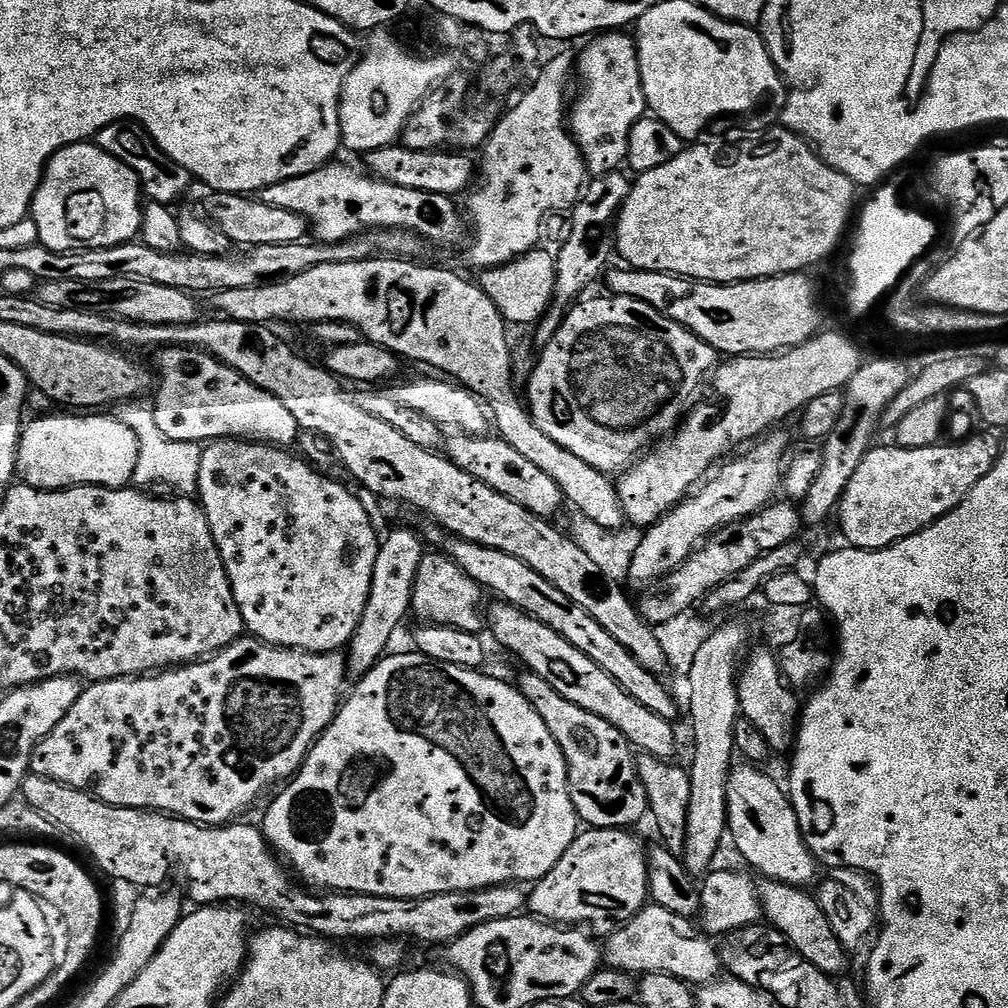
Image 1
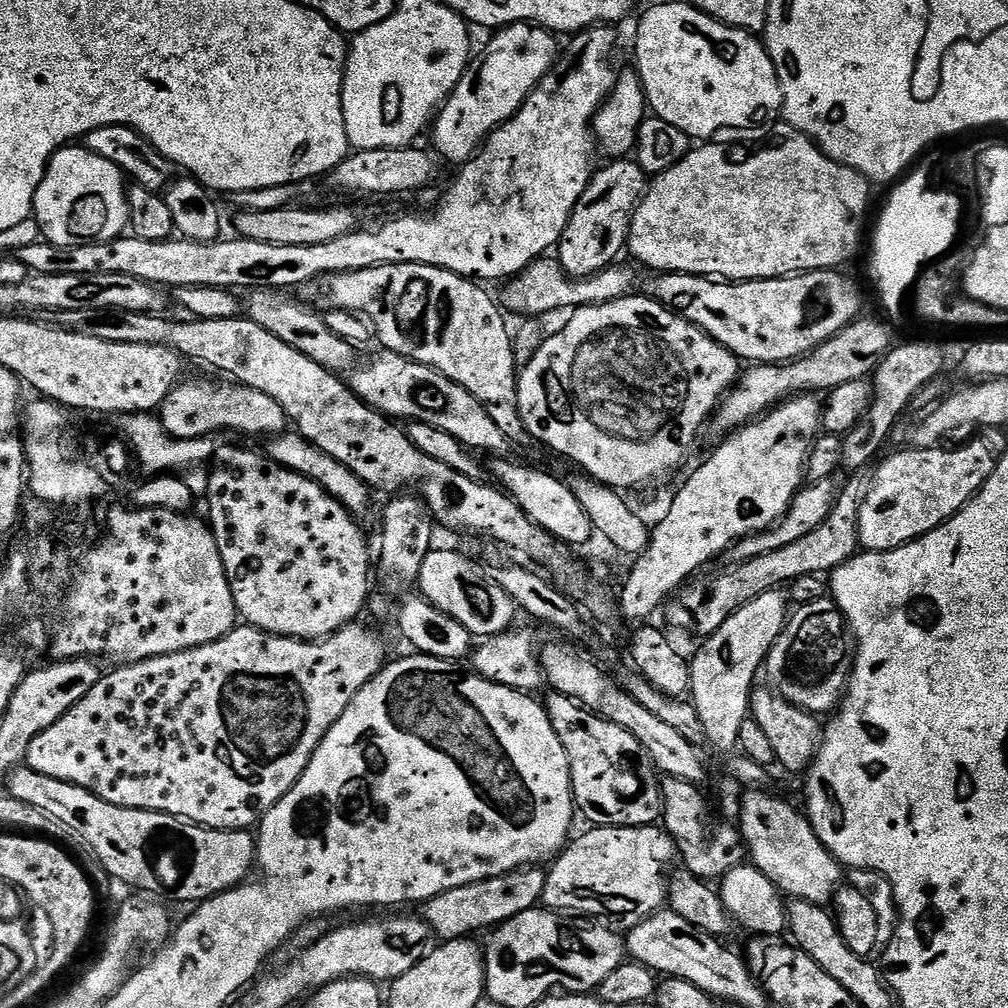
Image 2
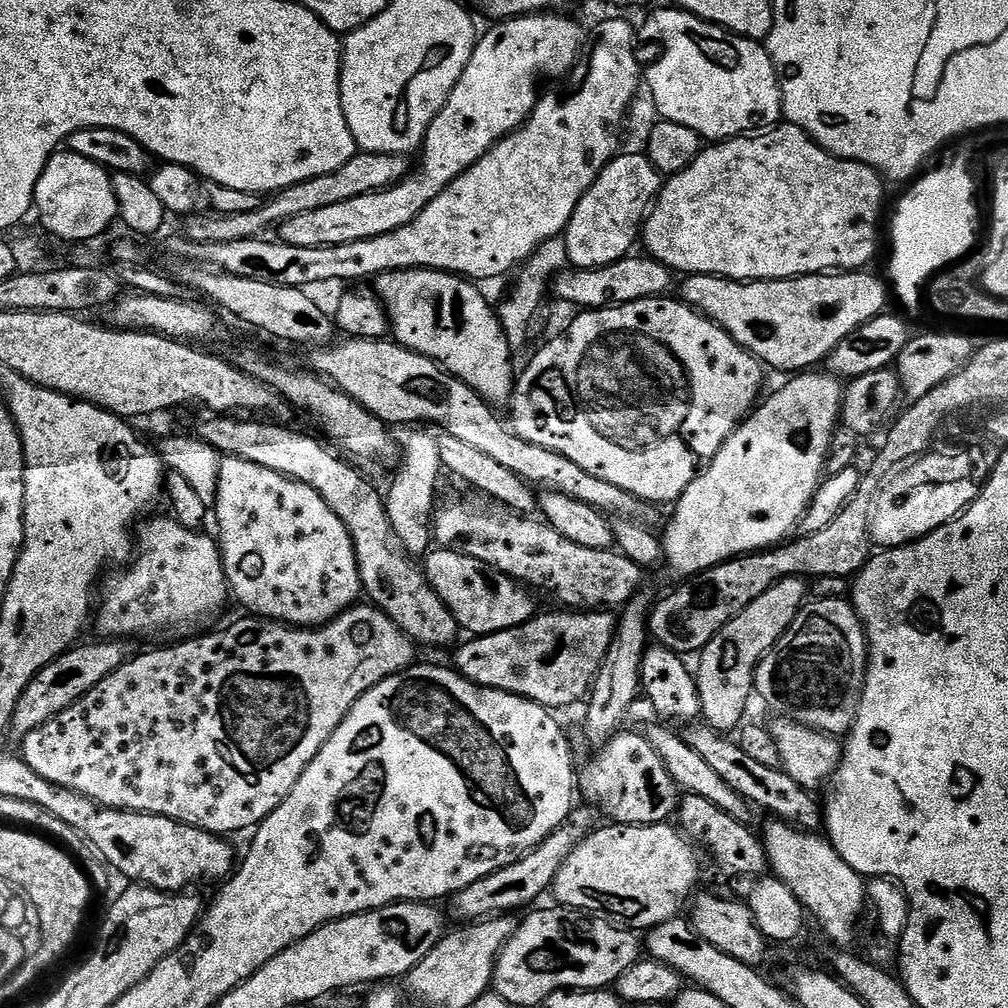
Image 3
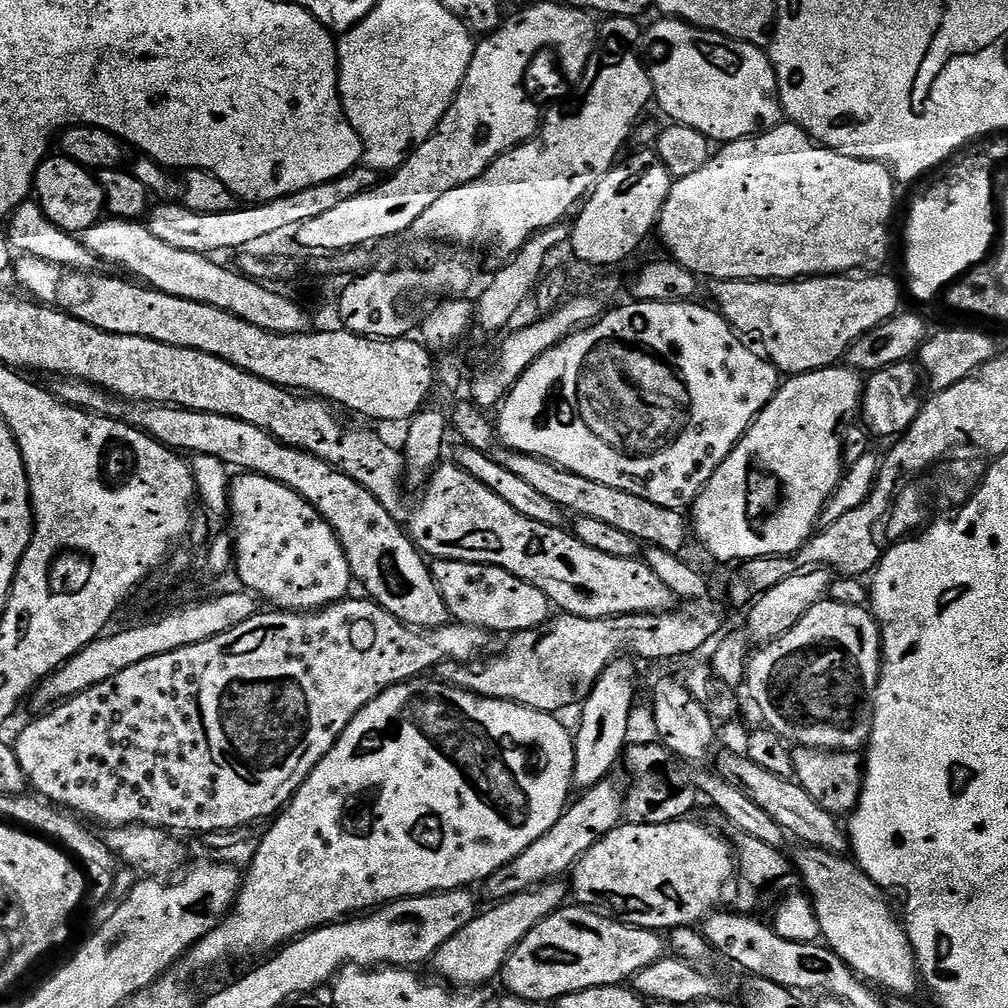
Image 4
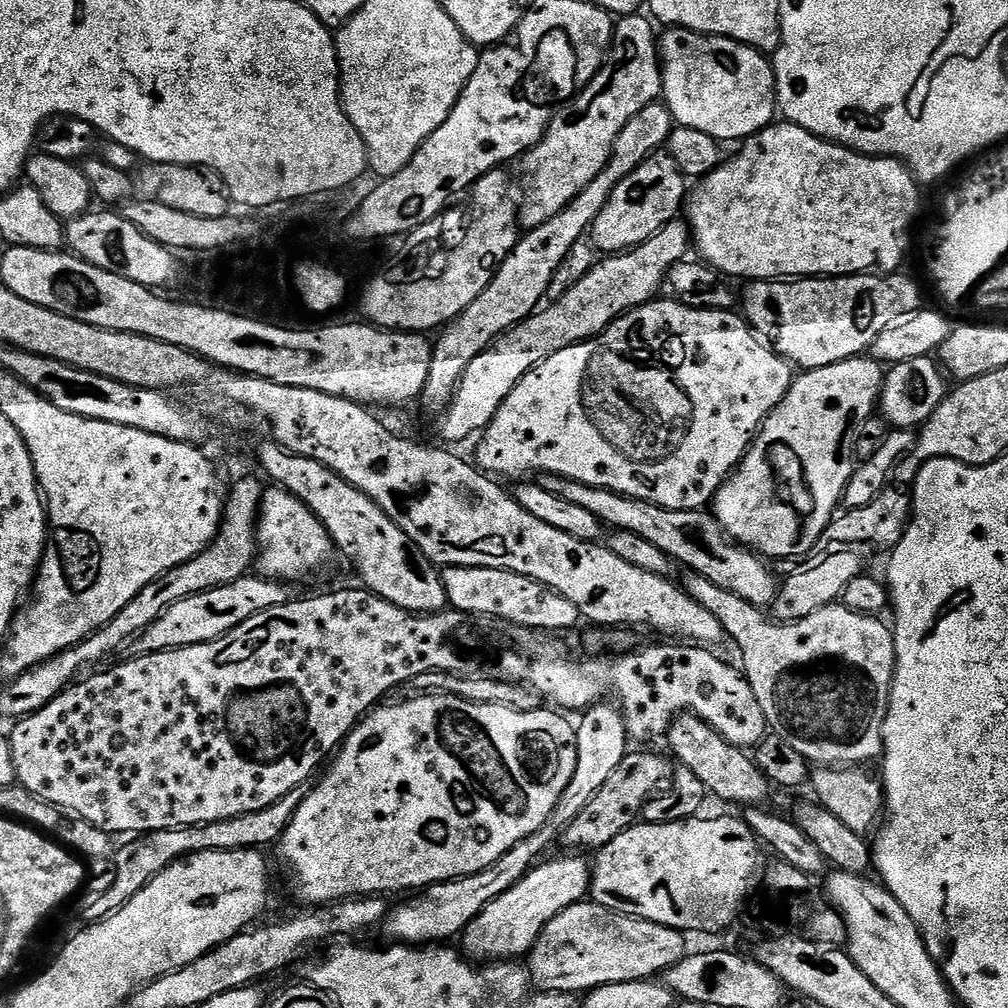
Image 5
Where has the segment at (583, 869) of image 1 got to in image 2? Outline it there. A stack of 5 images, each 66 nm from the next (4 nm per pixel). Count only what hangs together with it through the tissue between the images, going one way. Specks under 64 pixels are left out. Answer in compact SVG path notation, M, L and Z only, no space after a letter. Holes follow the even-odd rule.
M592 826L587 830L585 836L573 839L555 857L552 869L547 869L543 907L561 914L579 914L584 918L613 916L628 922L639 922L661 911L668 899L668 867L678 856L668 833L656 826Z

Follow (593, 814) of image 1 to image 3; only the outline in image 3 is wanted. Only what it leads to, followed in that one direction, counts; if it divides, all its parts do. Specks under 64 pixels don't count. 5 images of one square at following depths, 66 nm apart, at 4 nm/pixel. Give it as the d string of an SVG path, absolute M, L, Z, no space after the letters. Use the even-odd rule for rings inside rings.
M621 730L599 749L600 752L584 769L578 772L578 788L584 791L589 805L595 806L601 813L609 816L612 824L663 824L677 815L682 799L682 790L670 778L670 770L662 758L650 746L647 735Z

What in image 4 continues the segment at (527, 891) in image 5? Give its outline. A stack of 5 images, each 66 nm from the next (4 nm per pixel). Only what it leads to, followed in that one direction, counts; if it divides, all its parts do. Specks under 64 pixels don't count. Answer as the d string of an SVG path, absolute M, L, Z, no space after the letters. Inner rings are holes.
M547 882L539 885L538 890L531 890L524 893L518 893L517 896L508 900L502 900L493 903L492 908L481 911L473 916L470 922L466 922L466 926L462 926L462 930L458 930L458 934L454 934L454 938L450 938L450 942L446 942L437 950L434 957L434 965L436 964L435 975L443 978L452 986L484 986L487 980L492 980L501 975L504 963L508 961L508 956L518 946L518 942L522 942L522 938L526 938L526 934L530 934L530 930L534 930L534 926L538 926L538 922L542 922L546 917L555 912L557 908L565 903L564 892L566 896L566 888L560 885L560 882Z

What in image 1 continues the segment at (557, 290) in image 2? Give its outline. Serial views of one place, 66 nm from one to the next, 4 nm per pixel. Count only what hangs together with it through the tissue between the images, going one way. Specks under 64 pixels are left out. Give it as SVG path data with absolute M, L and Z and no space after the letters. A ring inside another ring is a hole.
M533 250L519 260L512 260L497 268L489 268L479 277L481 290L491 298L494 306L504 316L509 325L535 325L540 317L552 307L552 298L556 294L556 258L550 251Z

